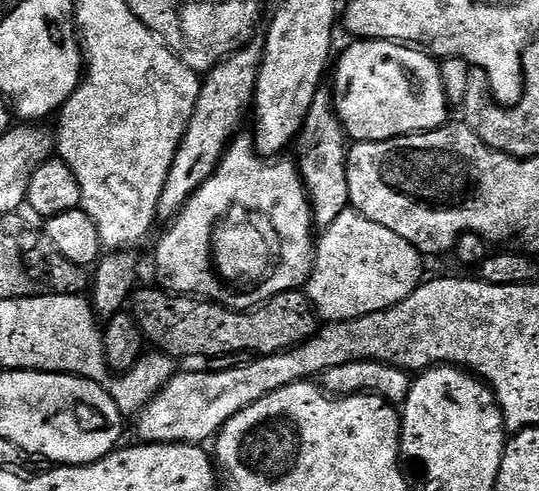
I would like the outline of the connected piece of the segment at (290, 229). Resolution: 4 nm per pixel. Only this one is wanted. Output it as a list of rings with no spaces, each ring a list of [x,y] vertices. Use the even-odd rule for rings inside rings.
[[[235,137],[227,146],[226,154],[214,170],[213,176],[204,180],[200,188],[196,188],[182,211],[174,215],[167,225],[171,226],[159,240],[158,251],[154,254],[154,270],[158,273],[157,285],[161,289],[169,290],[171,294],[217,300],[235,310],[245,311],[255,303],[269,302],[271,298],[283,294],[286,290],[297,290],[306,286],[314,268],[316,227],[310,198],[306,194],[306,186],[302,183],[297,161],[290,159],[289,162],[289,157],[286,156],[267,160],[255,148],[253,137],[242,137]],[[233,206],[239,206],[242,210],[255,210],[256,213],[263,214],[272,225],[282,226],[278,230],[278,238],[276,234],[277,245],[278,242],[282,245],[279,250],[277,247],[276,254],[282,259],[279,262],[277,259],[270,273],[253,287],[255,302],[250,292],[229,294],[226,291],[229,289],[214,269],[212,235],[216,229],[215,224],[221,223]]]

